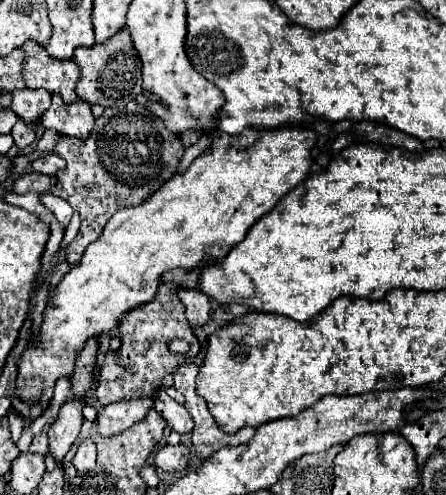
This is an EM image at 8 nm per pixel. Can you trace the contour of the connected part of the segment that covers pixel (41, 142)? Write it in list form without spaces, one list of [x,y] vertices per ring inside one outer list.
[[[46,129],[46,131],[42,133],[42,137],[40,137],[37,142],[37,149],[40,151],[46,151],[46,149],[50,149],[50,151],[52,151],[52,149],[56,147],[54,143],[56,143],[58,139],[60,139],[60,135],[58,135],[56,131],[50,131],[50,129]]]

